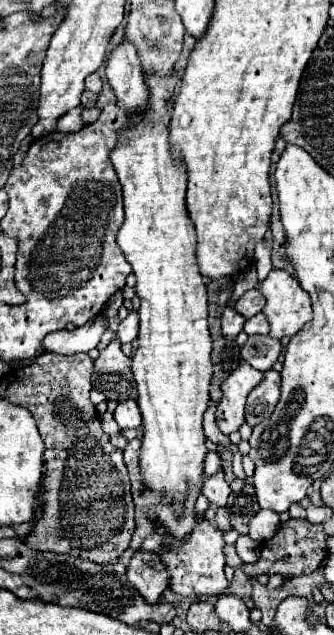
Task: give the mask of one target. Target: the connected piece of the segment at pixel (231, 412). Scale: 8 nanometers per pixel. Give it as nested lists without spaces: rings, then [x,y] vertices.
[[[243,363],[225,379],[221,385],[223,397],[215,407],[215,421],[223,435],[231,435],[239,431],[239,427],[245,421],[245,399],[259,385],[263,379],[263,373],[249,367],[249,363]]]

